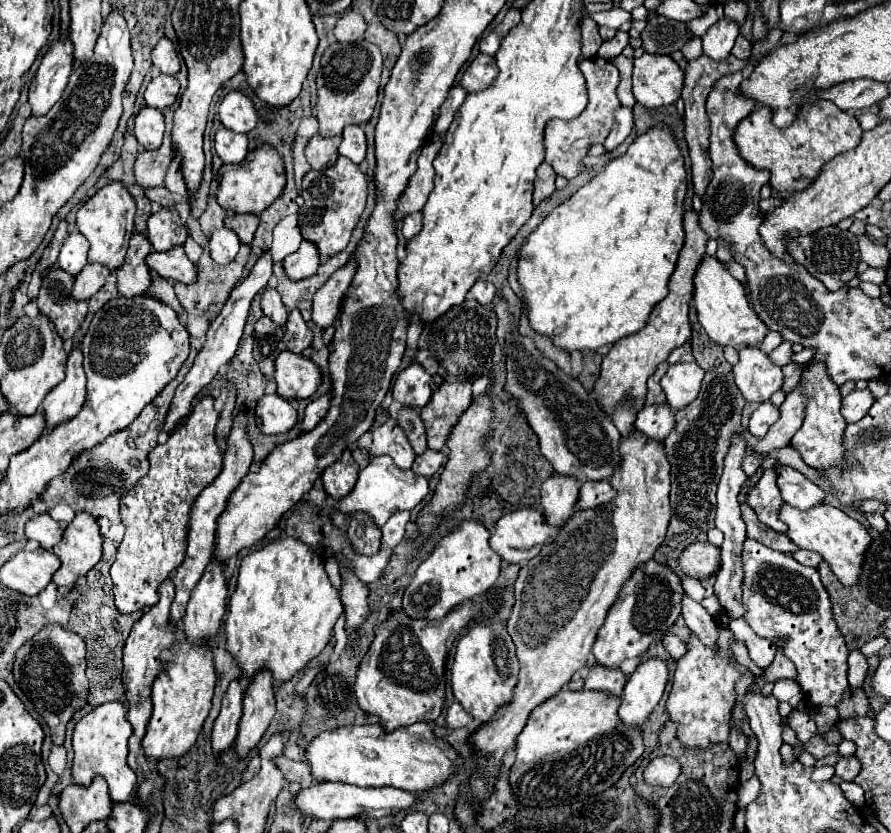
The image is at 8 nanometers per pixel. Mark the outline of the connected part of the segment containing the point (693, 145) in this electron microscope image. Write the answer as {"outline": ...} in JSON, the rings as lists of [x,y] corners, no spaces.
{"outline":[[[701,54],[697,60],[689,60],[687,66],[685,66],[685,84],[683,84],[683,90],[681,90],[681,98],[685,102],[685,140],[689,144],[689,156],[691,156],[691,162],[693,162],[693,188],[699,196],[703,196],[705,192],[705,186],[709,184],[709,174],[711,174],[711,166],[709,166],[709,154],[707,154],[707,148],[709,148],[709,118],[707,118],[707,112],[705,112],[705,98],[709,94],[709,90],[713,88],[713,82],[717,82],[717,78],[725,76],[725,74],[731,74],[731,72],[737,72],[745,66],[747,62],[735,58],[735,56],[729,56],[725,60],[713,60],[705,54]]]}

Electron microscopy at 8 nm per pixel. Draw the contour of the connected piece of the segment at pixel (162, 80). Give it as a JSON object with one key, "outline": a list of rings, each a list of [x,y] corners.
{"outline":[[[161,74],[161,76],[157,76],[155,80],[149,82],[143,98],[145,98],[147,106],[163,110],[163,108],[169,108],[177,100],[177,94],[179,94],[177,78]]]}

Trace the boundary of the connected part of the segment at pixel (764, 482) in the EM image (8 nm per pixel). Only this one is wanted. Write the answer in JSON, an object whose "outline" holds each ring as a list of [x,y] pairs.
{"outline":[[[777,464],[763,472],[763,478],[751,488],[747,502],[763,524],[767,524],[769,528],[773,528],[777,532],[787,532],[787,524],[783,524],[779,520],[779,508],[783,506],[783,498],[777,488],[777,482],[775,482],[775,476],[777,476],[775,468],[777,468]]]}

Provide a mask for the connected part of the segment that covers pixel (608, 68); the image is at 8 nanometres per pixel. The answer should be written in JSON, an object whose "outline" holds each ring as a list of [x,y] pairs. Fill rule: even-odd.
{"outline":[[[593,56],[593,58],[583,58],[579,60],[579,70],[585,76],[585,84],[587,84],[587,94],[589,94],[589,104],[587,108],[581,112],[581,116],[577,116],[575,120],[549,120],[545,126],[545,162],[553,166],[553,170],[567,178],[573,180],[575,176],[579,176],[585,170],[585,156],[589,152],[589,146],[597,144],[597,142],[605,142],[605,138],[609,136],[611,130],[611,122],[613,122],[613,110],[617,106],[621,106],[617,102],[617,94],[615,88],[619,84],[619,70],[605,58],[601,56]]]}

